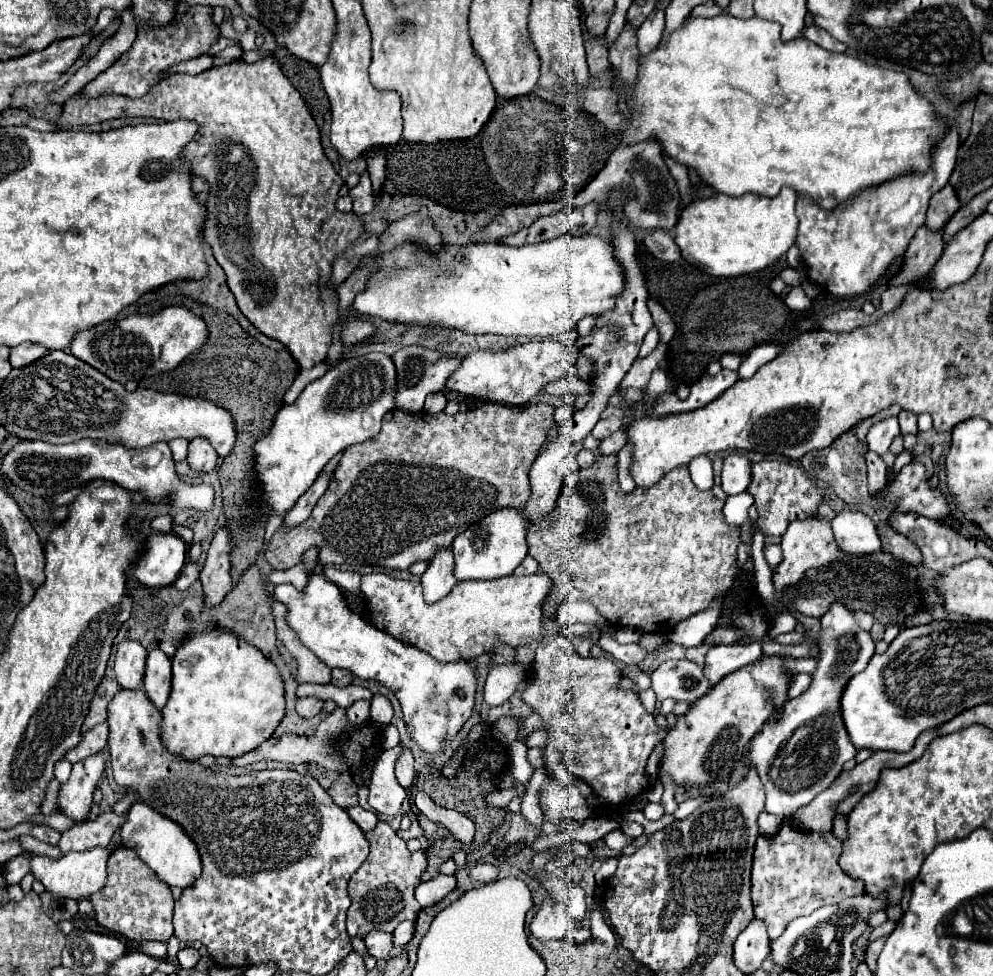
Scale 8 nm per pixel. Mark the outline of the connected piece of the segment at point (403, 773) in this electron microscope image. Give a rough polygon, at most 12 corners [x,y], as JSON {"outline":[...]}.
{"outline":[[404,746],[396,762],[396,778],[404,788],[414,782],[414,756]]}

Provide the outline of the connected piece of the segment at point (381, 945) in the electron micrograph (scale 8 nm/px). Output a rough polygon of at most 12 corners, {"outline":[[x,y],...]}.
{"outline":[[388,932],[366,934],[370,956],[386,960],[392,936]]}

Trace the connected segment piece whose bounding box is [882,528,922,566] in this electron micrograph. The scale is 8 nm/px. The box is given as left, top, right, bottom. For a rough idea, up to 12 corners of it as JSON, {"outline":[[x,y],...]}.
{"outline":[[896,530],[882,532],[888,552],[908,564],[922,564],[922,554]]}

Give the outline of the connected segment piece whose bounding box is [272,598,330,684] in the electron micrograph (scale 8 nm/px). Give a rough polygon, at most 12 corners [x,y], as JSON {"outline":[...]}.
{"outline":[[272,598],[278,638],[298,660],[298,682],[330,684],[324,666],[294,636],[286,622],[286,606]]}

